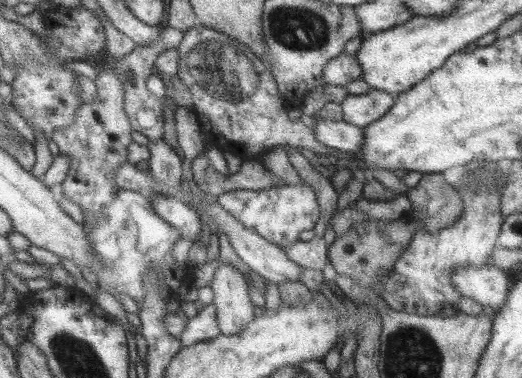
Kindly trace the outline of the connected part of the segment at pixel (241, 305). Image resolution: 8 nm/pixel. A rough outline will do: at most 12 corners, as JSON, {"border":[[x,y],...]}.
{"border":[[220,262],[211,288],[221,334],[258,314],[247,276]]}

